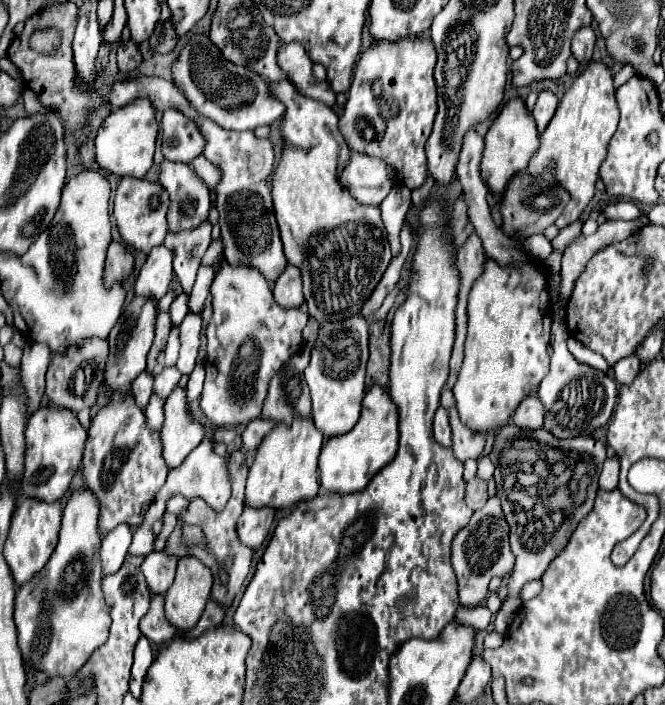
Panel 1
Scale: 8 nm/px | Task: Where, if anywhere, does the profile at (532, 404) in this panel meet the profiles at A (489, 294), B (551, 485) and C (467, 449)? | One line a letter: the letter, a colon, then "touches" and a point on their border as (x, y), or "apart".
A: touches (521, 402)
B: touches (522, 427)
C: apart

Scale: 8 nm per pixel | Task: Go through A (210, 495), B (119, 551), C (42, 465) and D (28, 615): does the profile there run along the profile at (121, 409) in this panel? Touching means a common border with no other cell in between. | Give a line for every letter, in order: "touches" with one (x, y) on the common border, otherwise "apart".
A: touches (158, 491)
B: touches (116, 527)
C: touches (83, 449)
D: touches (99, 508)

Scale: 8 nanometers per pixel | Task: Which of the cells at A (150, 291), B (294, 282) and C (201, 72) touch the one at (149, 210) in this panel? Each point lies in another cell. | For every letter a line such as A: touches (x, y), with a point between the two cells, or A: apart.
A: touches (154, 247)
B: apart
C: apart

